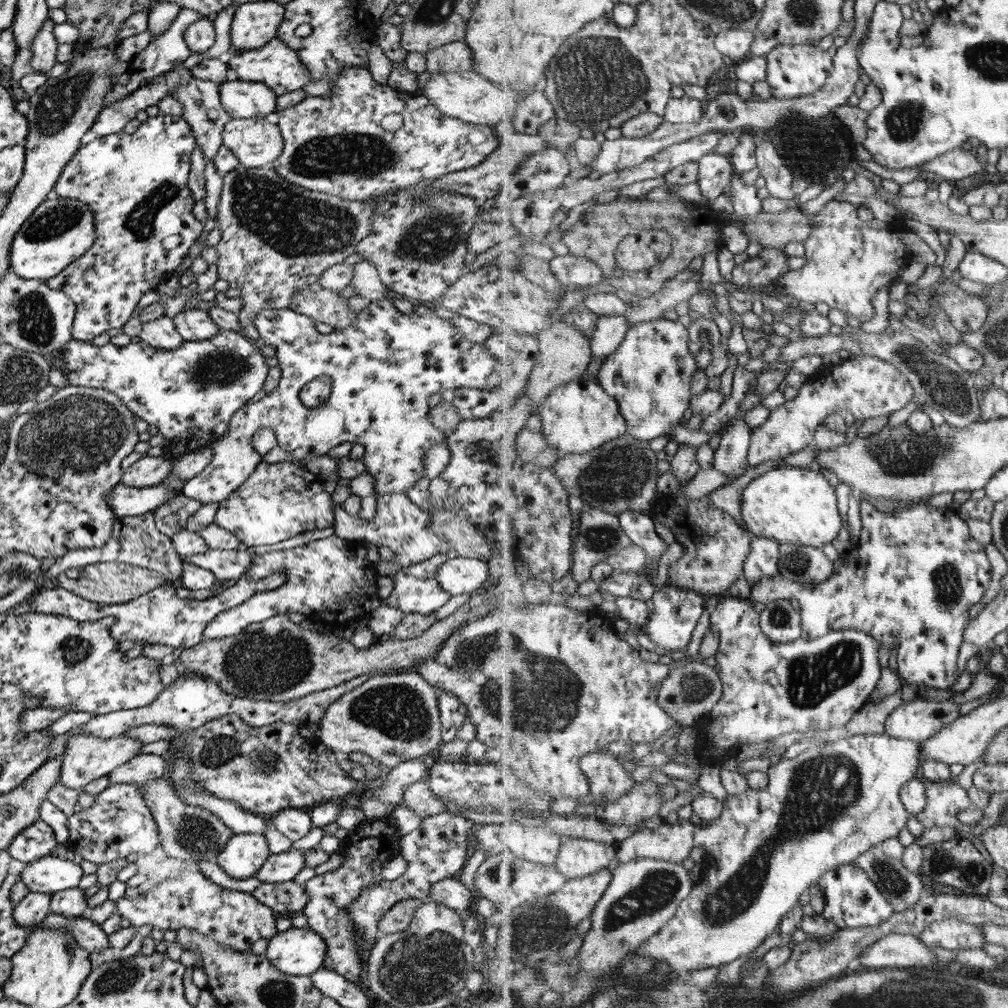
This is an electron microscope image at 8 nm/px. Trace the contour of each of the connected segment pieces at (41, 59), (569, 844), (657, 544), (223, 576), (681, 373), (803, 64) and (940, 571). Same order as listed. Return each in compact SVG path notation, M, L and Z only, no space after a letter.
M46 17L43 27L39 29L39 33L32 40L31 58L29 64L34 72L45 72L54 65L55 50L57 43L51 35L51 29L55 24Z
M563 837L555 868L569 879L589 876L615 861L616 850L615 845L599 841Z
M628 510L619 518L621 527L626 530L632 542L647 553L649 562L659 560L665 554L668 547L667 541L655 532L655 522L649 514Z
M207 549L201 554L181 556L181 559L183 563L208 570L217 582L222 584L231 578L237 580L243 573L247 572L252 560L247 552L239 552L237 549Z
M665 318L631 327L619 348L606 358L598 373L598 384L616 397L628 423L628 434L641 440L668 435L688 416L692 381L699 371L696 356L689 350L690 334L681 322Z
M816 42L801 45L780 45L766 56L768 60L766 82L777 99L792 100L819 91L826 85L834 67L834 56L819 48Z
M914 498L911 502L914 504L911 508L902 508L897 512L881 512L876 509L876 506L871 500L861 501L859 504L860 515L862 517L862 528L859 535L858 544L853 548L852 554L845 557L843 564L839 566L838 572L829 580L818 583L816 587L807 589L801 587L799 583L795 583L786 579L785 577L774 576L769 578L766 576L761 582L758 582L755 586L751 586L752 592L750 593L749 600L751 602L764 602L765 600L776 599L791 599L799 603L800 613L803 616L803 638L806 641L821 638L822 636L829 635L833 631L840 631L843 629L857 629L866 632L868 635L876 638L880 644L887 644L889 648L896 650L896 662L898 666L898 673L904 683L911 684L925 684L927 686L948 689L959 680L959 648L963 646L964 632L968 626L969 610L973 604L981 602L987 588L989 588L989 582L993 580L993 566L987 558L987 552L985 552L985 545L980 544L969 534L969 526L965 522L963 517L955 514L955 511L951 507L931 507L927 503L919 501L920 498Z

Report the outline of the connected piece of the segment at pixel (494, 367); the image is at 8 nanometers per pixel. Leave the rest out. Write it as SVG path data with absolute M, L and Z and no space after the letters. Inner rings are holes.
M375 300L371 304L367 304L363 310L355 314L355 319L347 328L343 330L331 331L328 334L321 334L314 329L315 322L313 319L303 316L303 314L295 313L291 310L273 310L266 309L261 312L257 312L255 320L252 325L257 330L259 338L265 342L265 344L273 349L273 355L277 358L277 366L279 367L279 382L277 386L268 392L263 398L253 403L244 404L243 407L236 410L231 418L229 419L228 427L226 431L222 433L215 441L212 442L211 448L213 454L209 464L193 478L186 480L181 489L181 494L187 498L197 500L201 504L217 503L221 500L225 500L235 488L237 488L250 474L253 469L257 466L257 463L261 462L261 456L257 454L253 447L249 444L249 439L252 438L252 434L260 428L270 428L275 433L275 438L278 446L289 452L296 459L296 463L303 465L303 460L307 459L308 453L327 455L327 451L342 442L357 442L364 446L364 453L362 454L363 464L366 466L365 472L371 475L374 496L379 498L384 494L395 494L396 492L407 492L419 478L424 476L424 454L434 444L438 442L444 442L446 434L441 432L435 425L432 425L428 419L428 407L427 398L431 394L441 393L444 390L465 388L485 391L485 378L489 380L497 380L499 383L507 383L507 356L504 356L503 346L486 345L482 343L474 343L473 341L463 340L462 334L458 331L458 328L448 321L437 318L431 309L431 305L413 303L415 310L411 314L400 314L392 305L390 300ZM313 378L327 378L331 381L330 395L328 399L318 406L317 408L307 408L304 404L300 403L298 393L305 384L309 384Z

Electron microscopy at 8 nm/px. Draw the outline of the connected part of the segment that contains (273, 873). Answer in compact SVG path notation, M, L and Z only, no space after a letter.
M289 850L265 858L265 864L259 866L254 877L262 883L287 882L292 880L305 866L301 850Z

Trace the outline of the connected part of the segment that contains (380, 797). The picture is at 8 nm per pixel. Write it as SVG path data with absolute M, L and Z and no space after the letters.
M423 757L419 760L410 759L397 764L387 774L387 779L379 789L374 788L374 794L367 800L388 804L395 809L403 803L403 792L407 786L419 782L425 776L425 762Z

